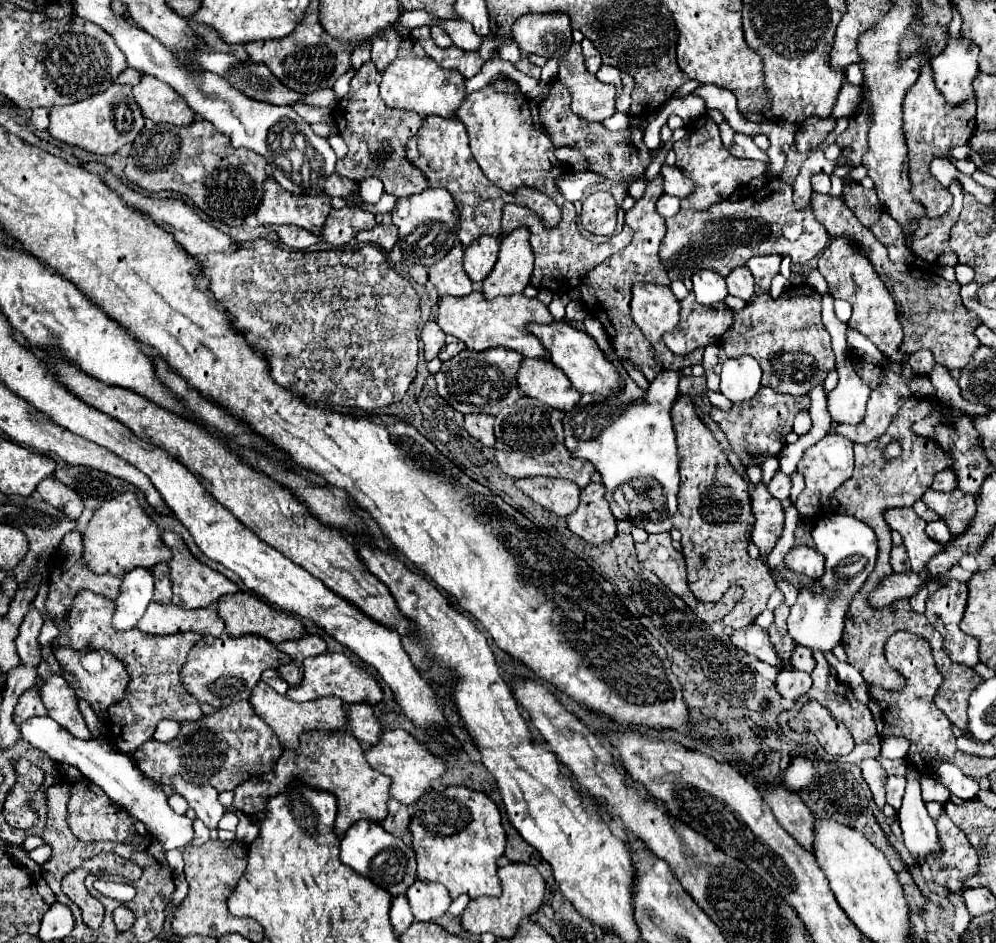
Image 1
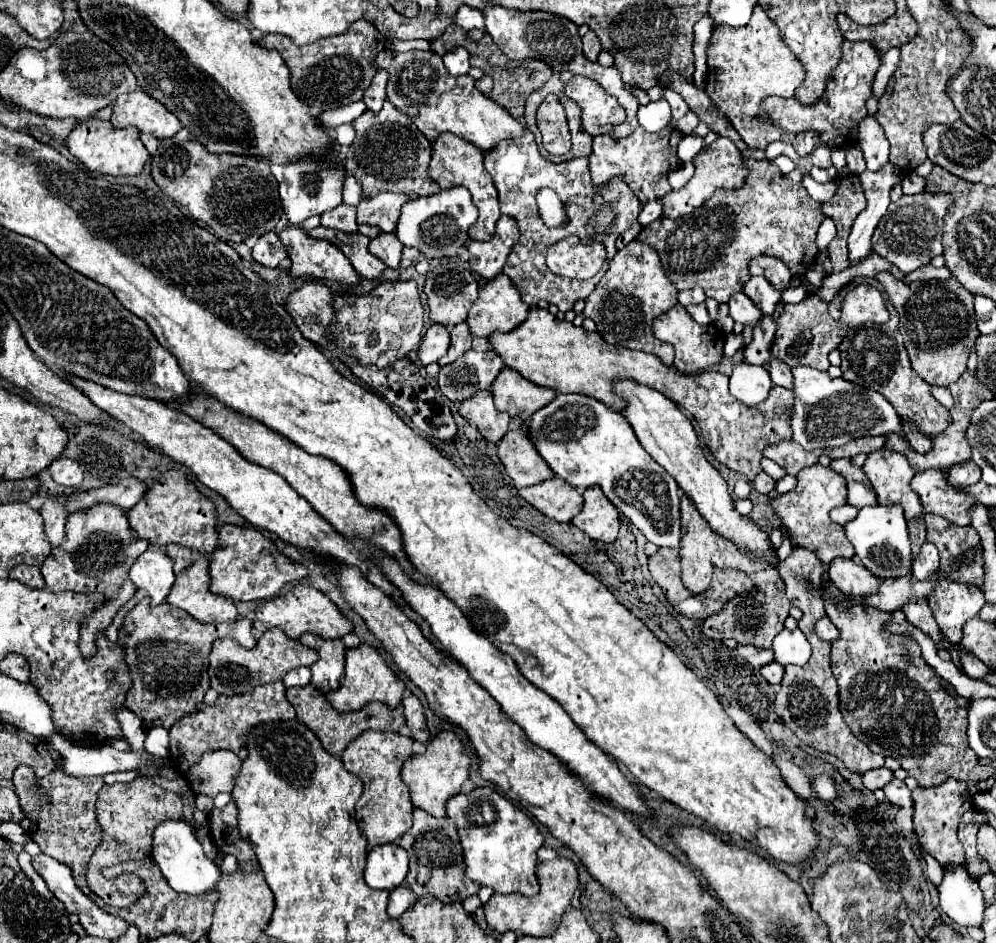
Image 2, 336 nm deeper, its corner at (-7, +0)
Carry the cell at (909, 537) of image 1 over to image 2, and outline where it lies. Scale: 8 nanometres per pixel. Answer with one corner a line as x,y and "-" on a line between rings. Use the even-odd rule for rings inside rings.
888,449
872,453
866,457
862,471
870,479
880,505
900,503
908,521
922,517
920,497
910,489
914,471
902,453

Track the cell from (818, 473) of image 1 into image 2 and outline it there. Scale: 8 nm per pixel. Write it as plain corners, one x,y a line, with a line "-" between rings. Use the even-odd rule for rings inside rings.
812,465
802,469
796,475
796,487
788,493
776,495
770,505
774,509
774,513
782,519
782,523
792,531
794,543
800,547
810,549
824,565
830,565
832,559
836,557
844,557
844,559
852,559
854,557
854,547
850,545
850,541
844,535
844,527
838,523
832,523
832,519
828,517
830,509
836,505
846,505
846,479
832,471
830,467
822,467
822,465

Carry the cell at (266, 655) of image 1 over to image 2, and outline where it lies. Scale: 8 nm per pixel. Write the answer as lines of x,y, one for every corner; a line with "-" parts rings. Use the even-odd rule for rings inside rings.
268,629
258,639
254,649
244,649
236,639
218,639
210,651
210,685
220,695
242,695
244,691
252,691
260,683
280,681
290,669
310,667
318,659
318,651
302,645
296,639
290,639
280,629

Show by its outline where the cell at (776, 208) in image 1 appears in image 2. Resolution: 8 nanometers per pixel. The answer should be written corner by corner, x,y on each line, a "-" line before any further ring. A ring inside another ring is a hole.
744,157
744,163
748,175
740,189
718,189
694,213
682,219
656,219
638,233
638,241
656,249
666,277
678,291
692,289
696,283
708,297
726,303
750,279
748,263
756,255
778,257
794,275
804,275
812,267
818,253
816,231
824,215
820,203
804,191
802,171
794,169
782,175
772,161
756,161
752,157

